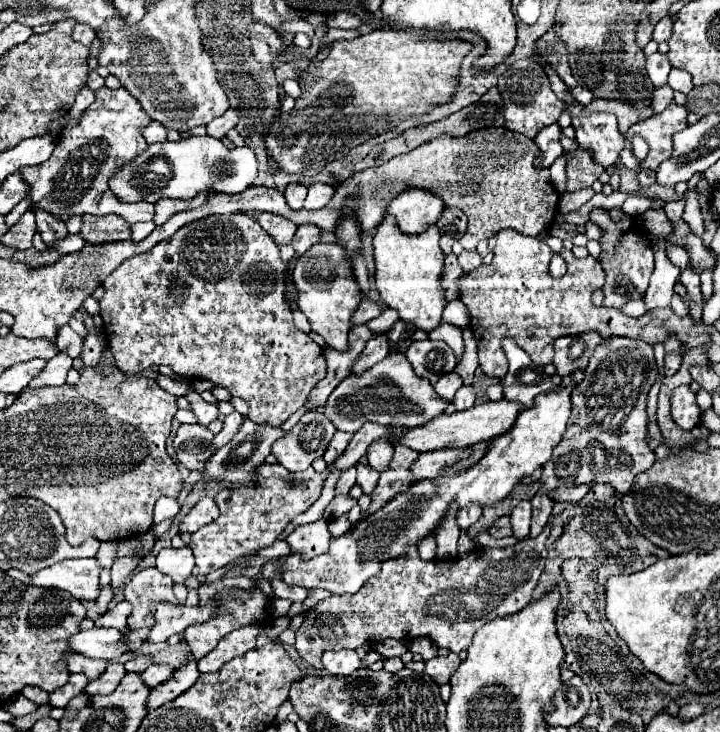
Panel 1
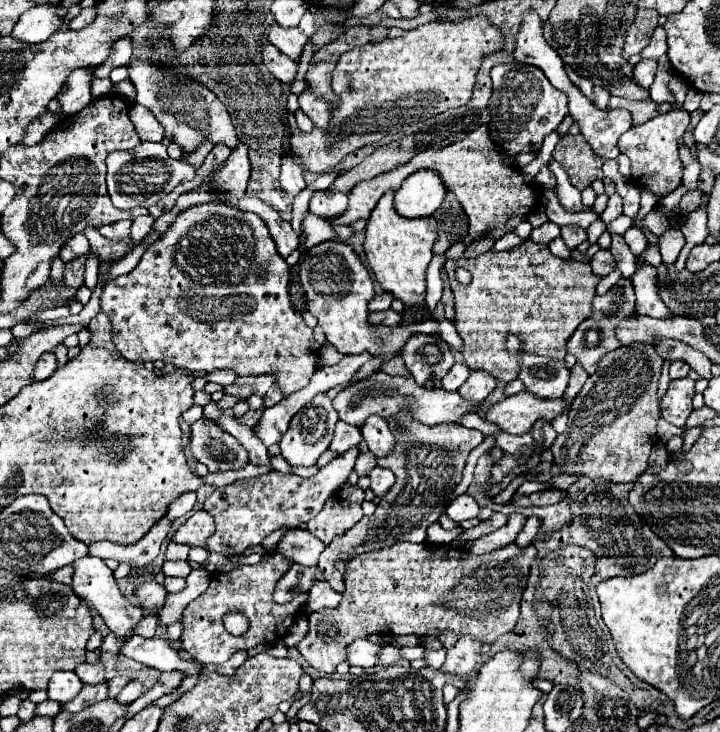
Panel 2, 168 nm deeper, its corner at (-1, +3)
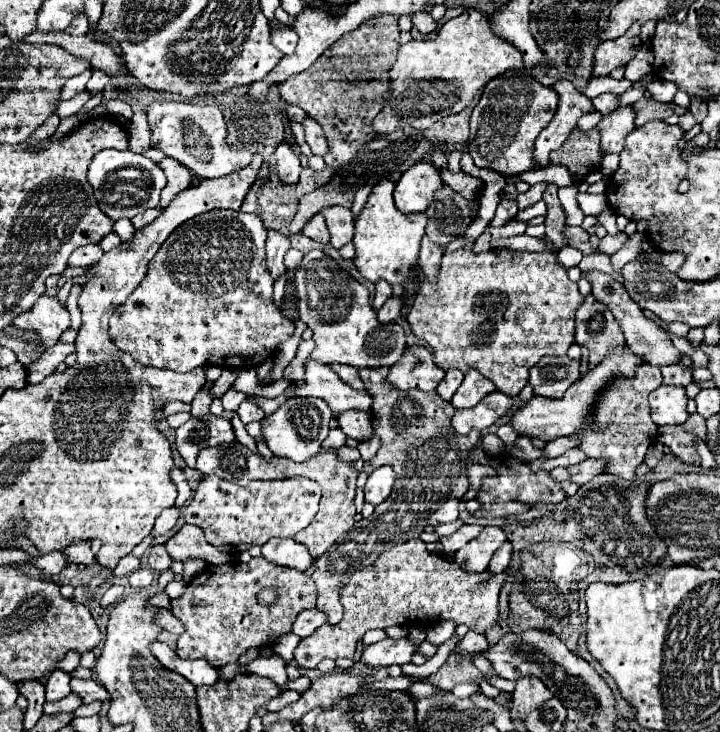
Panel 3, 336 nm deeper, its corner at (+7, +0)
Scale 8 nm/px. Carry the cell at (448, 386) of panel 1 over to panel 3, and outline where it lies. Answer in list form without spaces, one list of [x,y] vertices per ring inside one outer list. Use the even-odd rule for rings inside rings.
[[[450,369],[450,371],[446,371],[446,377],[444,377],[444,379],[440,381],[440,385],[436,387],[438,395],[440,395],[442,399],[450,401],[452,395],[456,393],[456,389],[460,387],[462,379],[464,379],[464,373],[462,373],[462,371],[458,371],[458,369]]]

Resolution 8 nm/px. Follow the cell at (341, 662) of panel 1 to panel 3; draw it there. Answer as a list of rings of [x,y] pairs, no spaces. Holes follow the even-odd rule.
[[[386,637],[380,643],[372,643],[366,645],[362,655],[360,655],[360,663],[364,663],[370,669],[376,667],[388,667],[388,665],[404,665],[410,663],[412,655],[416,653],[416,645],[406,637],[406,639],[390,639]]]

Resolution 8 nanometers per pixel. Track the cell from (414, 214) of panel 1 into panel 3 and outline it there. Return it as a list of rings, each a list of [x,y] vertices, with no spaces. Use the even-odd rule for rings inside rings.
[[[418,161],[408,171],[404,171],[400,181],[396,183],[394,203],[396,203],[398,211],[402,211],[402,213],[424,213],[428,209],[428,205],[434,201],[434,191],[438,191],[442,185],[444,183],[440,179],[438,167],[434,167],[432,163],[426,163],[426,161]]]

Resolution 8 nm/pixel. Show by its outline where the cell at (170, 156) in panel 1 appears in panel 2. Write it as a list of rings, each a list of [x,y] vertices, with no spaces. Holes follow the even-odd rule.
[[[142,142],[138,148],[132,150],[110,152],[110,156],[106,156],[106,166],[108,166],[108,176],[106,176],[108,194],[118,210],[130,210],[136,206],[150,208],[174,186],[178,186],[184,180],[192,180],[196,176],[194,166],[190,166],[186,160],[172,160],[166,154],[166,146],[162,142],[156,144]]]

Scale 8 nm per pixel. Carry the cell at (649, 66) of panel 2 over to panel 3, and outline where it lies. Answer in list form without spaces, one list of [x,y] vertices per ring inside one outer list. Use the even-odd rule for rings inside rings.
[[[596,77],[592,79],[586,89],[584,89],[584,95],[588,95],[590,99],[598,97],[600,93],[614,93],[614,95],[622,95],[630,89],[632,85],[628,83],[628,79],[614,79],[614,77]]]

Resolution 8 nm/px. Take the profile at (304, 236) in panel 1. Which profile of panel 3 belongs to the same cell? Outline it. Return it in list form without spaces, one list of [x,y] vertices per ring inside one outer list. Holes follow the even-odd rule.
[[[320,213],[314,215],[314,217],[306,223],[306,227],[302,229],[302,235],[310,237],[310,239],[314,239],[314,241],[318,241],[318,243],[328,243],[328,241],[330,241],[330,233],[328,233],[326,223],[324,223],[324,217],[322,217]]]

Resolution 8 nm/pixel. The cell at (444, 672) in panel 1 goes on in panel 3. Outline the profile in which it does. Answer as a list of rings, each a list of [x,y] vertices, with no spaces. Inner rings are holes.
[[[468,631],[466,635],[464,635],[464,639],[462,641],[458,641],[458,645],[454,647],[454,657],[466,657],[466,651],[486,651],[486,647],[488,647],[488,641],[486,641],[486,635],[482,635],[482,633],[476,633],[476,631]]]

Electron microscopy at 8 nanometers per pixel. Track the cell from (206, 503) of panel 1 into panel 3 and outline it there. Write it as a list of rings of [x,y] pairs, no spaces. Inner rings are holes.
[[[184,525],[174,537],[166,541],[166,549],[174,561],[204,559],[210,565],[222,565],[230,559],[228,553],[222,553],[214,545],[206,543],[202,529],[194,525]]]

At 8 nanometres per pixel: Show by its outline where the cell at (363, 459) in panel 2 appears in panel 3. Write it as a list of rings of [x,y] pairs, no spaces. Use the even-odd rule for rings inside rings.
[[[374,435],[374,439],[370,439],[368,443],[360,443],[360,455],[362,455],[362,459],[364,461],[368,461],[368,459],[372,459],[374,455],[376,455],[376,451],[378,451],[378,447],[380,447],[380,439],[378,439],[378,435]]]

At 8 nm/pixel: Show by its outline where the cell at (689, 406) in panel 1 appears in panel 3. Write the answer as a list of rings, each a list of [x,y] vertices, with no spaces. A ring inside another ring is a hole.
[[[660,385],[650,395],[650,411],[652,421],[656,425],[680,425],[688,419],[686,411],[688,397],[684,393],[684,387],[678,385]]]

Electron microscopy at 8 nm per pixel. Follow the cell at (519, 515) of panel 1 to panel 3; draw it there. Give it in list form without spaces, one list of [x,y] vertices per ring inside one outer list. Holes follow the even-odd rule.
[[[484,527],[476,539],[454,553],[454,561],[466,571],[484,571],[502,543],[506,543],[506,533],[502,527]]]

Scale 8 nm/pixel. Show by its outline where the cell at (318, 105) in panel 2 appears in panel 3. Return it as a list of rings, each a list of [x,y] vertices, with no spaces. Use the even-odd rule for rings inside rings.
[[[306,117],[306,119],[302,121],[302,127],[304,127],[304,131],[306,131],[306,143],[310,145],[312,153],[324,155],[324,153],[328,151],[328,145],[326,145],[326,137],[324,137],[322,127],[320,127],[314,119],[310,119],[310,117]]]

